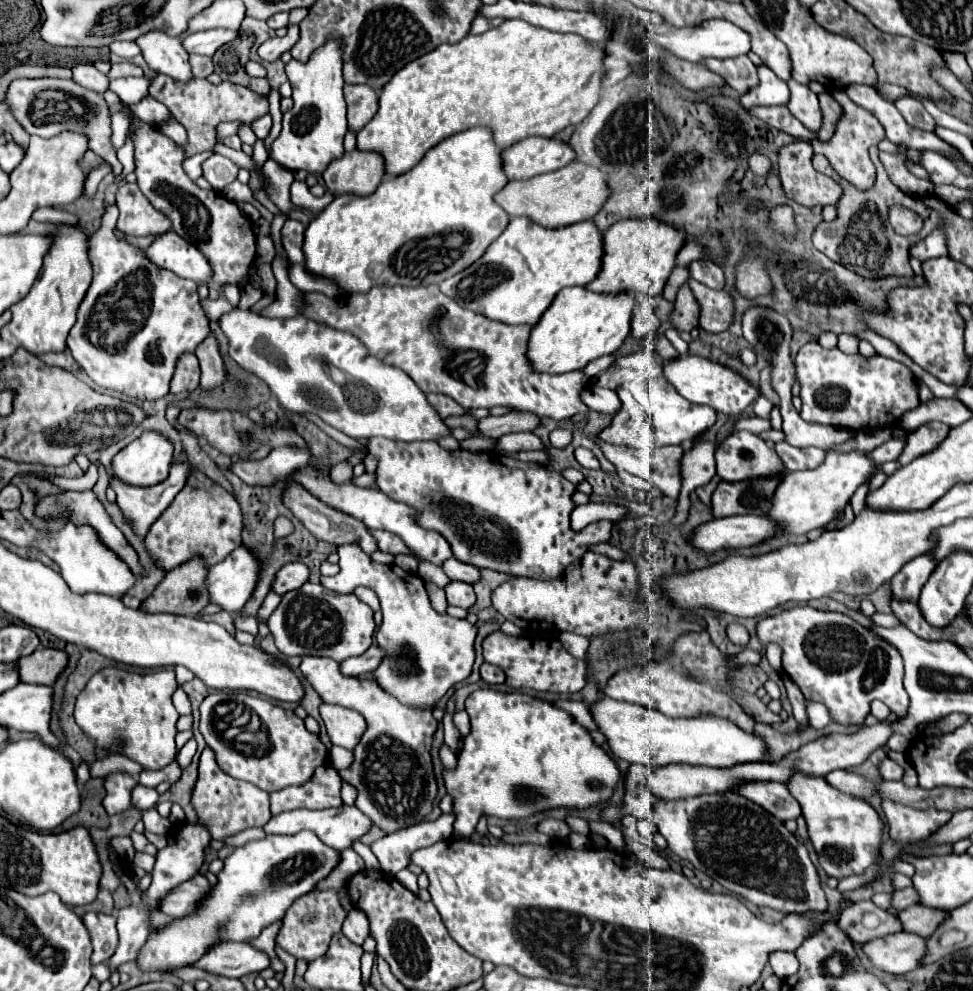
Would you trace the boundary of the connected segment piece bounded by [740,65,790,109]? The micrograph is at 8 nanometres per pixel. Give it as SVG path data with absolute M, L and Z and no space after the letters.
M760 65L758 75L760 75L760 85L750 89L740 99L744 107L752 109L756 105L786 105L790 101L790 89L786 81L776 77L772 69L768 69L766 65Z

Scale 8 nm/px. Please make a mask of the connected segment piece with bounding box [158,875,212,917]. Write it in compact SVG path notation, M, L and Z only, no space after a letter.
M194 875L192 879L184 881L182 885L174 887L172 891L168 891L168 895L164 895L164 899L160 899L158 903L158 911L170 915L170 917L184 917L190 911L194 911L194 907L198 905L198 901L210 891L210 883L204 875Z

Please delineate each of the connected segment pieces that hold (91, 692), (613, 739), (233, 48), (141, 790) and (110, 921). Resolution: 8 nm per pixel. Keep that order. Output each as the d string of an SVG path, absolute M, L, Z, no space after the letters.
M116 667L100 669L84 687L84 691L78 695L74 717L80 729L100 747L108 753L120 753L128 759L140 763L146 769L162 769L176 757L176 721L178 713L172 707L172 693L178 689L174 671L156 671L156 673L130 673Z
M608 697L590 705L590 713L606 737L610 751L628 763L642 763L646 767L666 767L672 763L702 765L702 767L734 767L740 763L752 763L764 757L766 745L754 733L744 733L728 719L720 717L694 717L694 719L670 719L658 711L650 711L642 705L626 701L612 701Z
M240 33L238 39L224 45L214 55L214 67L216 67L214 71L222 77L222 81L230 81L230 83L236 83L236 85L242 85L242 87L250 87L258 95L268 97L270 95L268 81L266 79L252 79L244 71L252 41L254 41L254 37L246 37L244 33Z
M140 783L132 789L132 803L138 809L150 809L156 805L156 801L158 801L158 793L154 789L144 787Z
M86 913L82 919L84 919L84 923L92 935L92 947L94 947L92 965L108 961L110 955L116 951L116 945L118 945L114 915Z

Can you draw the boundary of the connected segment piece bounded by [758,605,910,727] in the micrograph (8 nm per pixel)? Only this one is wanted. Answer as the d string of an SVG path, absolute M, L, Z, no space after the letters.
M800 605L762 619L758 623L758 637L764 645L774 641L784 649L784 673L798 683L808 701L824 703L834 723L844 727L862 725L874 699L886 703L898 719L908 713L910 699L902 685L904 667L900 653L850 617Z

